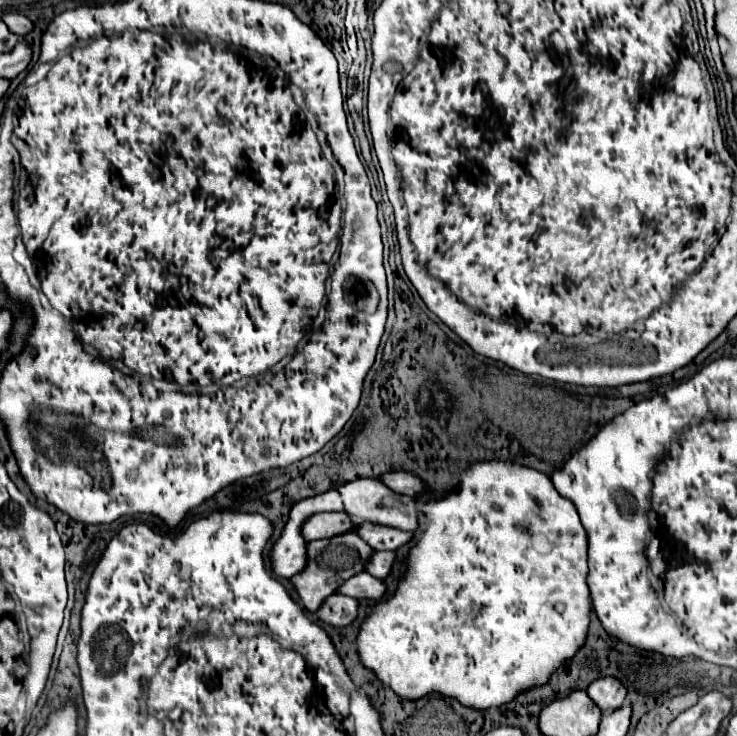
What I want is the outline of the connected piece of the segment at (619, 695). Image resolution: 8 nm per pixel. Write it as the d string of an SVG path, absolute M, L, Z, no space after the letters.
M604 677L604 679L590 683L586 693L588 693L588 697L592 697L592 701L596 703L596 707L602 713L616 711L618 707L622 707L622 703L626 699L624 685L614 677Z

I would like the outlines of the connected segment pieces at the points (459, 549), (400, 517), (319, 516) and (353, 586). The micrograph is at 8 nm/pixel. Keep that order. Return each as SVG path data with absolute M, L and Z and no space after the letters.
M504 459L474 461L464 471L460 471L458 491L446 491L442 497L432 497L424 505L422 515L426 519L426 529L404 559L404 573L398 579L398 587L394 595L372 605L370 613L364 617L360 625L360 631L356 635L356 651L360 663L366 669L370 669L380 683L388 685L396 695L400 695L406 701L416 701L436 693L444 699L454 699L460 705L478 711L486 711L490 707L502 707L514 701L520 693L526 693L534 687L548 685L552 675L558 669L566 667L570 659L578 653L578 649L584 647L588 637L588 627L590 627L590 613L592 613L590 591L586 583L588 537L572 501L564 499L556 491L548 475L532 467L520 463L508 463Z
M364 477L364 479L348 481L348 483L338 487L338 493L342 495L344 511L352 519L362 519L362 521L378 523L378 525L388 525L388 527L396 527L396 529L402 529L402 531L414 531L418 527L418 517L416 517L414 501L410 497L404 497L404 495L398 495L398 493L390 491L378 479Z
M342 511L340 513L316 513L310 519L306 519L306 523L302 525L302 537L306 541L328 539L332 535L352 531L352 527L354 523Z
M368 573L356 575L350 581L346 579L340 585L340 593L348 595L348 597L354 597L354 599L372 599L372 601L378 601L378 599L382 599L384 591L386 591L384 583L378 581L378 579L374 579Z

